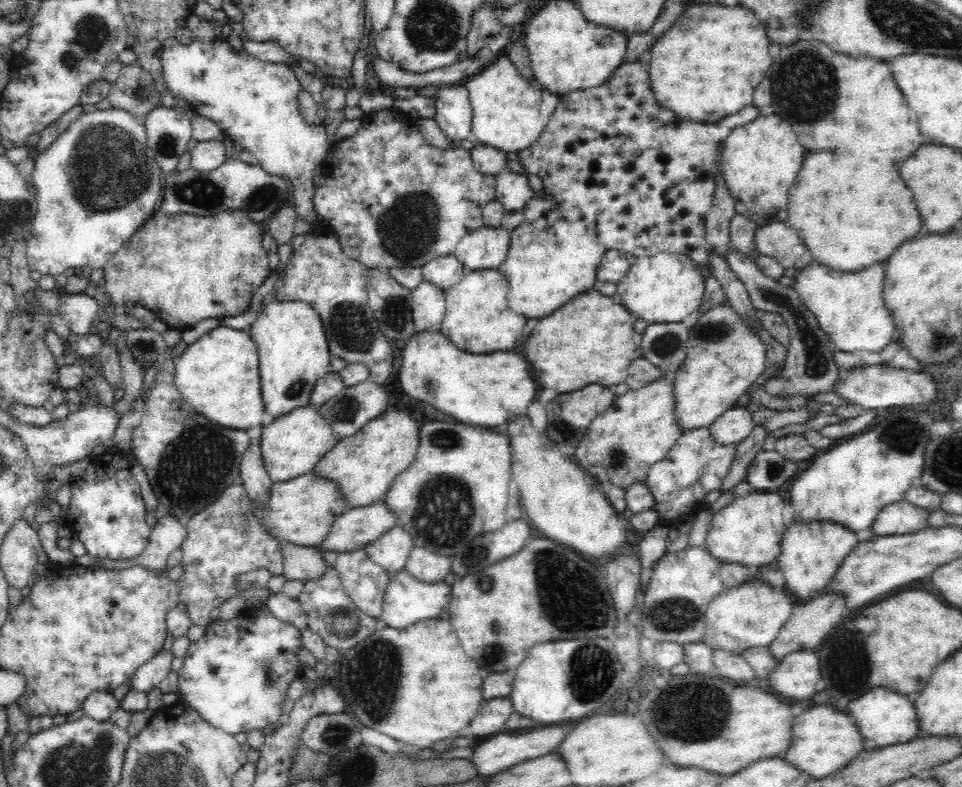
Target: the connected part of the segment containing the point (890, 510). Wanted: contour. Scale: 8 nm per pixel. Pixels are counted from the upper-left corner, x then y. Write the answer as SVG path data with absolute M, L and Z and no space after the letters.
M908 502L884 505L872 521L870 531L874 535L908 534L926 529L930 512Z

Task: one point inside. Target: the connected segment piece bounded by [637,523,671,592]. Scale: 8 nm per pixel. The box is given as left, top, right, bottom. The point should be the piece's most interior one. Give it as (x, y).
(652, 545)

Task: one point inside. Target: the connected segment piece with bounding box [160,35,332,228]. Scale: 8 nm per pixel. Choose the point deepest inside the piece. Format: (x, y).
(255, 103)

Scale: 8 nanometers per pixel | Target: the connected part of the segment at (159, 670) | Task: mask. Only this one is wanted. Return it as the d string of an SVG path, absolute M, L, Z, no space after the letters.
M170 650L159 652L136 670L132 680L130 680L130 689L146 694L151 690L158 689L159 684L171 671L170 662L172 662L172 659Z

